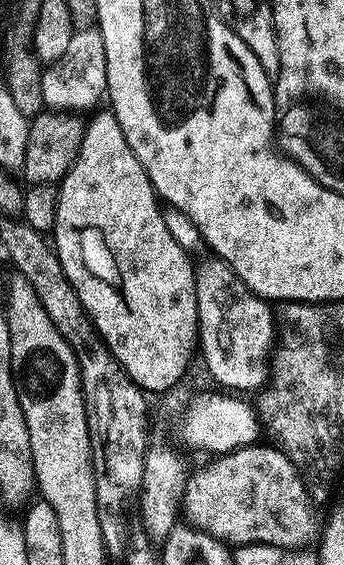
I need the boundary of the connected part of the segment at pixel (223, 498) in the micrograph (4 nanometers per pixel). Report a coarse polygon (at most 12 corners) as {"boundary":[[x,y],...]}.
{"boundary":[[273,446],[191,471],[185,523],[227,546],[314,536],[299,469]]}

